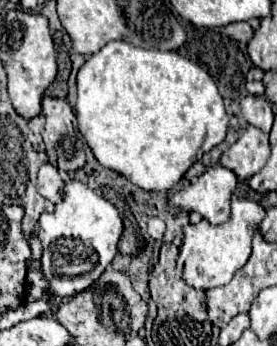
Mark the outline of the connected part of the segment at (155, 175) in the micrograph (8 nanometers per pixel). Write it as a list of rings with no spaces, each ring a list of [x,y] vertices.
[[[110,41],[86,59],[76,83],[78,131],[84,135],[94,157],[144,191],[170,191],[200,159],[200,153],[210,151],[226,137],[228,119],[216,83],[200,65],[176,51],[142,49],[126,41]]]

